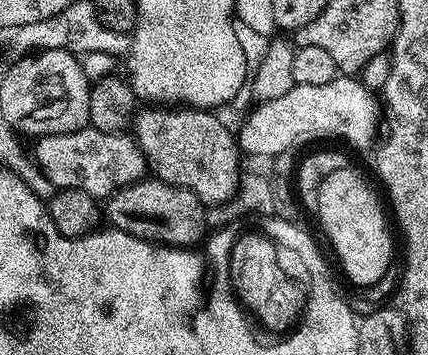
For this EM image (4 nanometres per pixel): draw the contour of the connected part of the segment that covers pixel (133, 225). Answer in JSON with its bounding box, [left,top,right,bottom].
[105,177,208,248]

